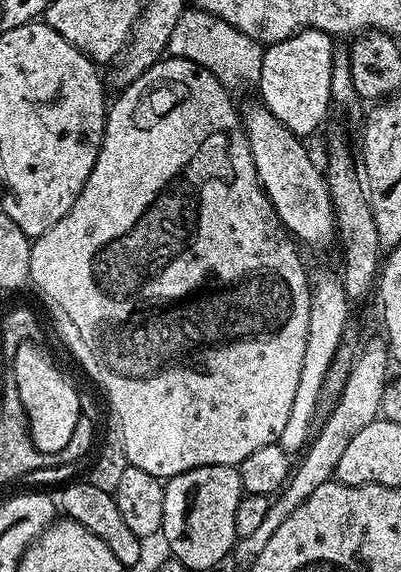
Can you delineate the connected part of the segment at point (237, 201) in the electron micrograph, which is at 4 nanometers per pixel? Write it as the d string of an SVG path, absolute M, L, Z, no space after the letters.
M169 55L143 71L139 79L116 94L117 102L108 106L105 133L101 137L95 167L91 167L91 175L87 175L87 183L83 183L83 191L79 191L71 211L31 244L29 279L32 288L37 288L42 303L57 320L57 333L62 343L73 352L86 375L105 392L117 416L115 424L123 431L128 464L162 479L195 467L236 467L251 455L251 451L278 444L287 418L291 416L299 375L303 371L307 322L311 316L311 277L305 274L305 265L297 254L298 246L291 240L289 230L282 225L261 187L241 114L229 95L230 90L211 71L185 58Z

